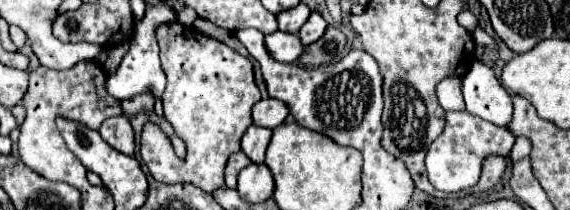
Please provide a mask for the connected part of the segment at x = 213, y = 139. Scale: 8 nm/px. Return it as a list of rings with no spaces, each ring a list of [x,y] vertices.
[[[179,22],[161,26],[157,30],[157,40],[161,64],[167,74],[163,110],[177,136],[187,142],[187,156],[179,158],[167,134],[163,134],[159,126],[147,122],[141,134],[141,158],[157,182],[197,184],[201,190],[213,194],[217,188],[225,186],[223,172],[227,158],[241,150],[239,140],[253,124],[251,108],[261,100],[251,60],[223,42],[199,34],[193,26],[183,26]]]

